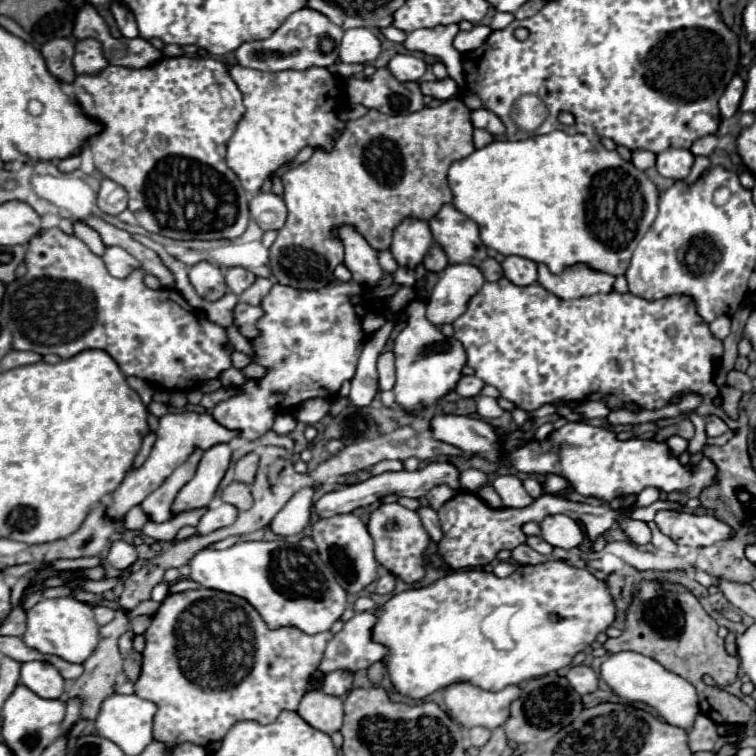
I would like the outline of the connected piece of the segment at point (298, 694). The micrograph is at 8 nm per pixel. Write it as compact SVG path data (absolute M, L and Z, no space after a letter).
M196 589L166 597L152 617L144 639L146 649L142 653L142 673L134 683L136 695L158 705L154 739L164 741L166 747L172 749L184 741L202 747L222 741L228 729L242 719L252 719L266 725L272 723L284 709L296 711L306 693L308 681L320 663L320 655L332 639L332 633L326 631L320 635L304 635L294 627L272 631L246 599L214 589Z

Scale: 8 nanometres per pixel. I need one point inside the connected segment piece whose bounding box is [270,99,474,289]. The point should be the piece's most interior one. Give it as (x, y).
(382, 169)

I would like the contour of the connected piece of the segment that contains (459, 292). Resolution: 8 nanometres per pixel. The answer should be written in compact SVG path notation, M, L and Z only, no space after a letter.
M448 265L428 299L426 317L434 327L454 323L468 305L468 299L480 291L484 285L484 275L474 265Z

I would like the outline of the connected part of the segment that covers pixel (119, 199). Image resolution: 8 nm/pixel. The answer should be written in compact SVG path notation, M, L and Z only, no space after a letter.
M102 179L98 193L98 207L108 215L120 215L128 207L128 193L112 179Z

